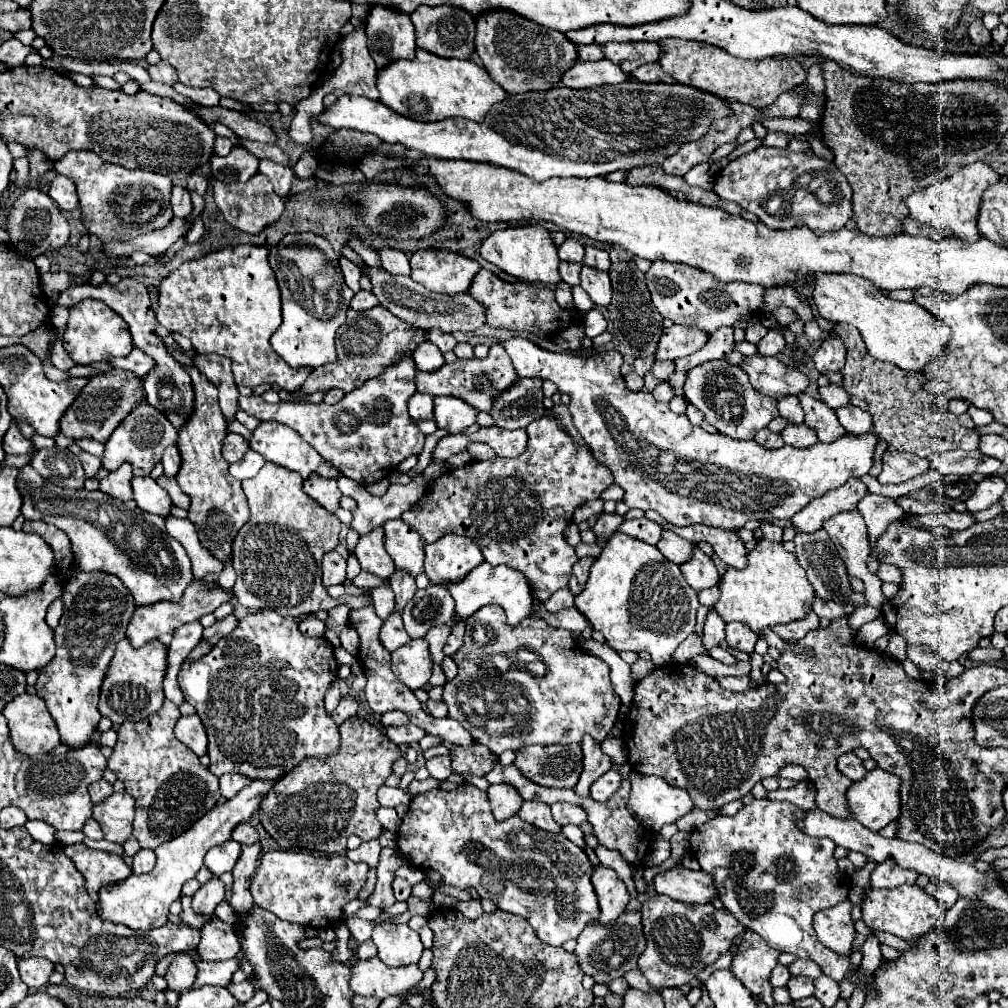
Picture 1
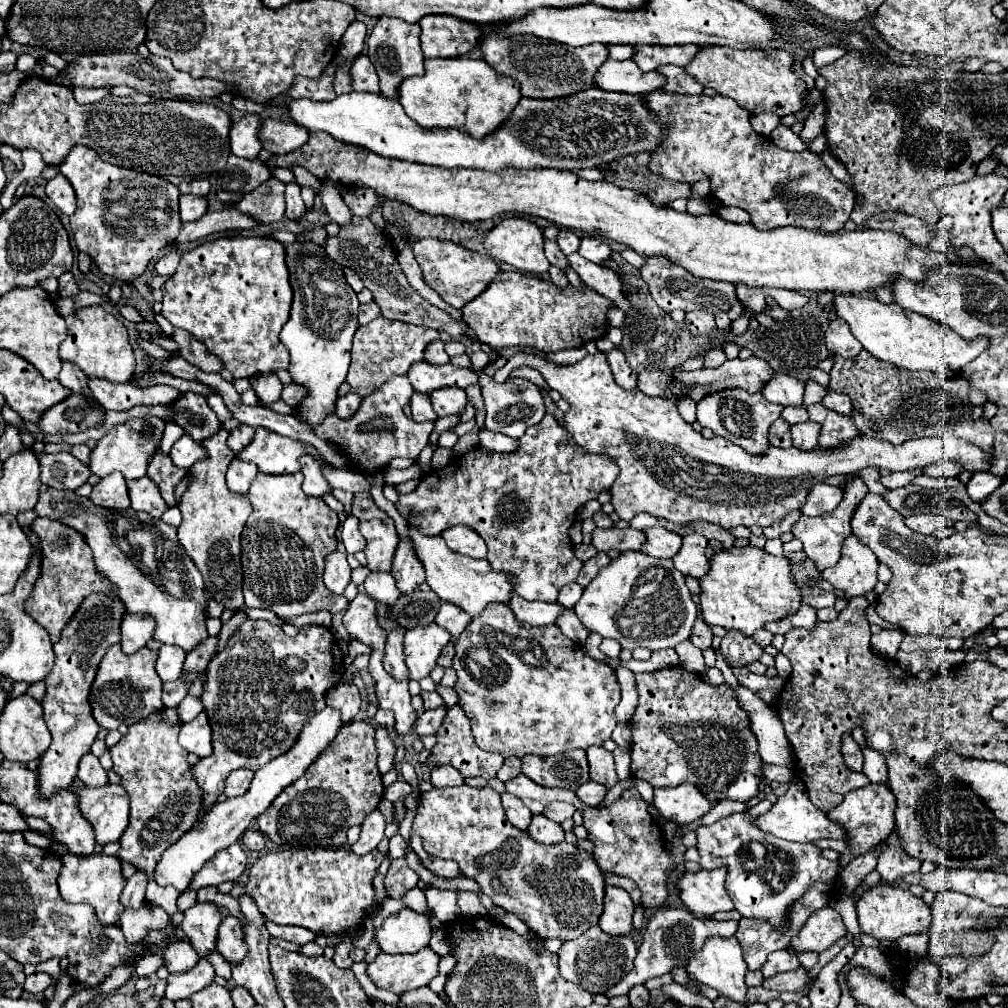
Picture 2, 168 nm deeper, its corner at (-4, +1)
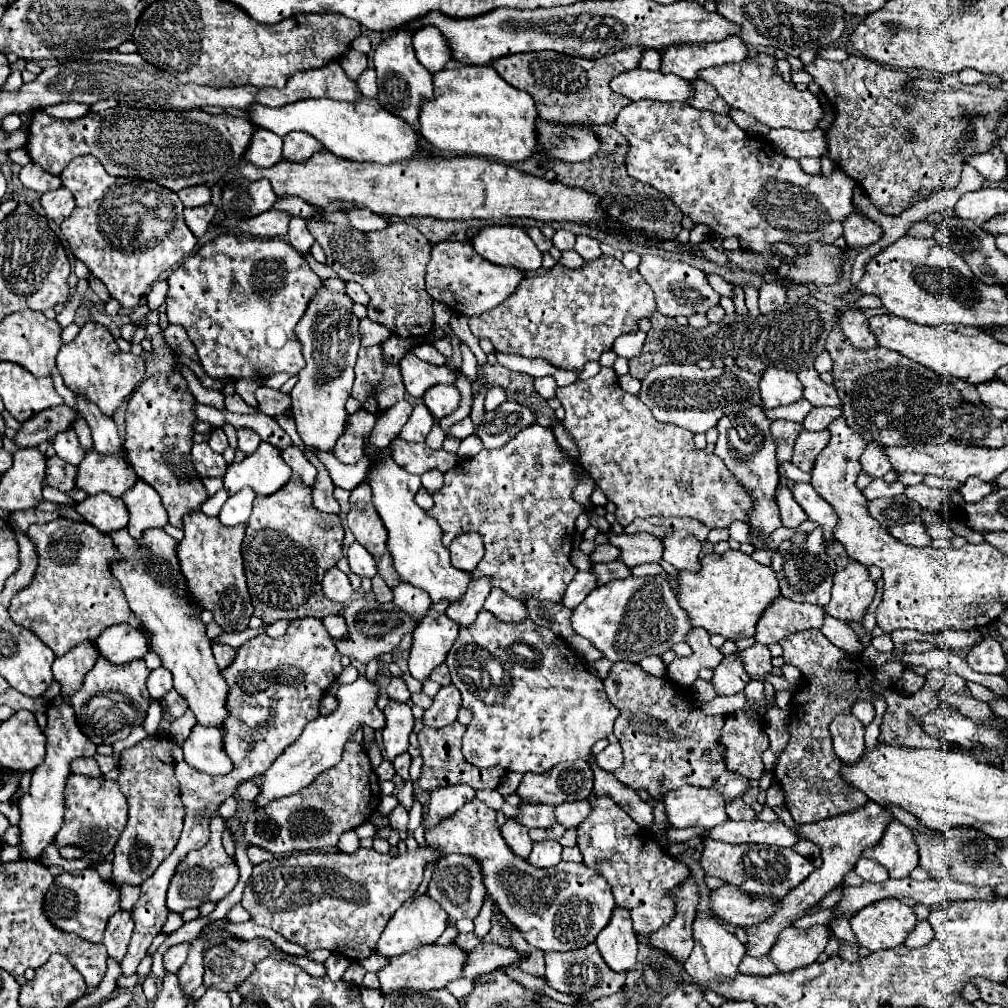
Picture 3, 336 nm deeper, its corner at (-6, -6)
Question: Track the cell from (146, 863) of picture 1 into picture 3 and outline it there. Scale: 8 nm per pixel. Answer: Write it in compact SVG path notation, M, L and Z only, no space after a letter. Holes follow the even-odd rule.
M117 911L111 921L107 923L105 935L103 935L103 945L107 949L107 955L111 959L115 959L117 963L123 961L129 939L133 933L133 921L131 921L131 913L129 911Z

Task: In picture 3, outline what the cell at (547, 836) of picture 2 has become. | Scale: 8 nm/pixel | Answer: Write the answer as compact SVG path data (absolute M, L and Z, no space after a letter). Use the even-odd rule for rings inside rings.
M539 841L533 845L533 851L529 855L529 863L537 865L539 869L549 869L561 861L561 845L559 841Z

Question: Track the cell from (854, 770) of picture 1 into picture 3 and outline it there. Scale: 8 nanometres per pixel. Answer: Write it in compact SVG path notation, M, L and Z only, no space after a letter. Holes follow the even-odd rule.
M843 713L831 721L829 731L833 737L833 747L835 747L837 757L847 763L857 763L865 749L863 723L857 717L853 717L851 713Z

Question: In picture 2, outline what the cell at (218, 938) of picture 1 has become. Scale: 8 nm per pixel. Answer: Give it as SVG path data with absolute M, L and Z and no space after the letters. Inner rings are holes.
M225 916L221 926L219 926L219 936L217 936L217 952L227 960L227 962L239 962L247 954L247 946L243 942L243 932L241 932L241 922L235 916Z

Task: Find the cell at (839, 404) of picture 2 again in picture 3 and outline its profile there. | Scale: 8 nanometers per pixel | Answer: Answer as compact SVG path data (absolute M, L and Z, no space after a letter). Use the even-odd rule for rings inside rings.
M811 367L811 369L799 369L799 381L803 383L805 391L803 391L803 397L813 405L813 407L825 407L825 405L831 405L831 407L841 407L841 401L835 393L835 387L833 385L827 385L821 381L819 373Z

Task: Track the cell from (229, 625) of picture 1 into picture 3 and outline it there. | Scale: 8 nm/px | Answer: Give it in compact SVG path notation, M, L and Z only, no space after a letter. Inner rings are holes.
M171 689L165 697L163 697L163 705L167 707L167 713L173 719L179 719L185 711L187 711L187 701L183 701L183 697L179 697L179 693L175 693L175 689Z

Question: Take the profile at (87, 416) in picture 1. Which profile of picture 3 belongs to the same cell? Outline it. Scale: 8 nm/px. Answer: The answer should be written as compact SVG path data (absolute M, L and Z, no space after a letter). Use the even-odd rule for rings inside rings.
M67 405L51 407L39 415L27 419L15 435L17 447L37 447L43 441L51 441L59 431L65 431L73 425L75 413Z

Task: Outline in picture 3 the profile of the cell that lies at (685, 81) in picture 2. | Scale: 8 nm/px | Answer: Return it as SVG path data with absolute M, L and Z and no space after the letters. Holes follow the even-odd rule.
M703 79L693 81L693 85L695 85L695 95L689 101L689 105L697 107L697 109L709 109L711 113L719 113L719 115L729 115L731 113L731 107L719 97L719 93L715 91L713 85L705 83Z

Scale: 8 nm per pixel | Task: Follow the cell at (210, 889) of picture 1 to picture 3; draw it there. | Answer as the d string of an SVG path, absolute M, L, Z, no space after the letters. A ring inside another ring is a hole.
M197 937L191 943L187 961L177 971L179 985L181 985L183 993L187 993L187 995L193 995L193 991L203 983L203 953L207 951L207 947L209 947L207 941L203 937Z

